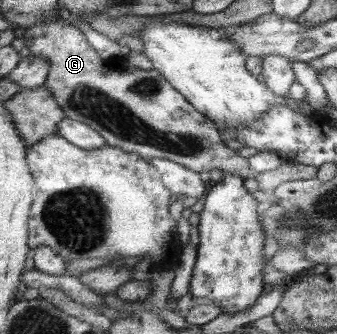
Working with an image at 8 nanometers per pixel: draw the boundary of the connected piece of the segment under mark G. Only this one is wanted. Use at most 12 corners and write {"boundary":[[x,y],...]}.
{"boundary":[[82,30],[24,38],[44,85],[108,145],[248,179],[245,156],[158,70]]}

